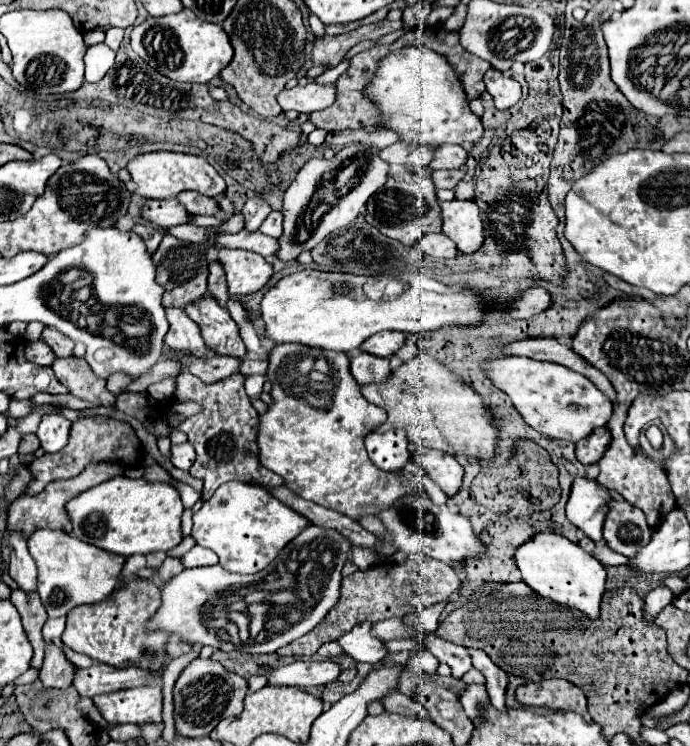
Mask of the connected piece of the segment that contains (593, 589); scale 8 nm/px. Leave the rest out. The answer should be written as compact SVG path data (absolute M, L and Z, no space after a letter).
M537 533L515 549L515 561L523 581L539 595L549 597L561 605L575 607L589 617L599 617L601 597L605 593L605 567L577 543L557 533Z

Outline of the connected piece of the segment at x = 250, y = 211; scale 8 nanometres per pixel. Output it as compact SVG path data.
M251 197L243 207L245 229L247 231L257 231L261 227L261 223L267 219L269 213L271 213L271 207L263 197Z

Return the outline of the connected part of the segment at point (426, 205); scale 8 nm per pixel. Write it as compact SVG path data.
M403 171L399 175L391 175L387 183L373 193L367 201L367 215L365 219L369 225L379 229L385 237L395 239L403 245L417 245L425 233L439 233L441 231L441 207L435 195L435 185L429 177L415 175L411 171Z

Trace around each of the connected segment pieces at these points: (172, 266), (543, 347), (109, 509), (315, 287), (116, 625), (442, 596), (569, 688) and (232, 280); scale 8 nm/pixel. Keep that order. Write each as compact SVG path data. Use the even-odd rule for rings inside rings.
M165 235L159 249L153 253L153 261L157 265L157 283L167 289L163 295L163 307L183 309L207 293L207 249L203 245L185 243L171 235Z
M533 337L533 339L513 341L503 347L503 353L523 355L523 357L531 357L537 361L553 361L553 363L561 363L565 367L571 367L573 371L591 379L593 385L597 385L597 389L601 389L601 393L605 393L605 397L609 397L611 403L615 403L615 399L617 399L615 389L609 385L609 379L599 369L591 367L587 361L577 357L577 353L573 353L571 347L561 345L553 337Z
M117 475L73 497L65 505L65 511L69 513L75 537L123 557L135 553L147 555L151 551L169 551L183 541L183 503L179 491L169 483L151 483L147 479L129 479L125 475Z
M303 269L283 277L261 301L267 337L273 343L301 343L307 347L351 353L379 331L423 333L441 327L477 327L483 323L483 315L501 303L507 305L513 319L531 319L553 303L553 297L543 287L523 289L509 299L489 299L469 285L449 287L425 273L411 273L411 287L403 289L399 295L373 301L363 291L365 283L373 283L373 277L323 273L317 269Z
M133 575L123 579L127 585L121 587L119 591L115 591L107 601L97 603L97 605L81 605L75 607L69 613L67 619L67 627L63 633L63 643L67 647L71 647L77 653L83 653L87 657L91 657L93 661L105 663L105 665L141 665L141 669L163 669L169 663L165 645L169 641L169 633L145 633L145 621L149 621L149 617L153 617L153 613L157 613L159 605L161 605L161 591L157 589L155 583L151 581L141 581L135 579Z
M407 555L407 559L399 565L389 563L389 571L385 565L375 565L367 571L355 571L353 575L343 579L341 599L333 607L333 611L329 611L325 621L319 623L305 637L281 647L277 653L279 655L315 655L323 643L337 641L343 633L347 633L349 629L353 629L363 621L373 623L389 617L403 617L405 613L411 613L411 609L423 611L431 605L447 601L459 589L461 589L459 575L445 563L429 559L425 555Z
M565 679L527 683L517 689L517 701L529 707L547 707L553 711L563 709L563 711L575 711L579 715L587 713L585 693L577 685Z
M219 249L217 259L225 267L231 295L251 295L263 289L273 275L271 263L267 263L265 257L251 251Z

